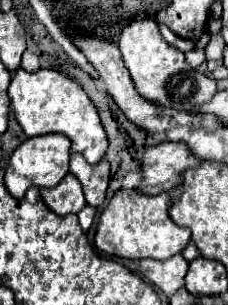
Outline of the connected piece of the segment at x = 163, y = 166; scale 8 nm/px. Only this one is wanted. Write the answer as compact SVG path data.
M161 142L153 148L147 148L141 160L143 180L137 192L149 196L169 192L181 184L181 172L195 168L197 164L199 160L187 152L183 142Z

